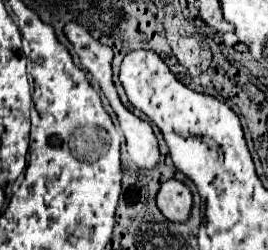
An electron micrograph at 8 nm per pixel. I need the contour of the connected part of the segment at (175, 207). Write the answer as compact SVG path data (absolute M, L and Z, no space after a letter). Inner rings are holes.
M169 179L161 185L161 189L157 193L157 205L169 221L185 223L189 219L191 207L193 207L191 189L177 179Z

